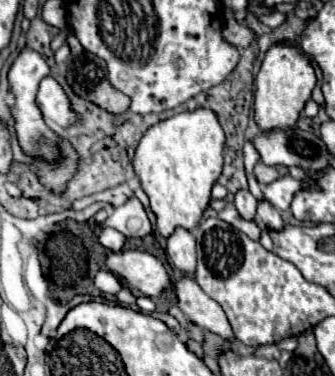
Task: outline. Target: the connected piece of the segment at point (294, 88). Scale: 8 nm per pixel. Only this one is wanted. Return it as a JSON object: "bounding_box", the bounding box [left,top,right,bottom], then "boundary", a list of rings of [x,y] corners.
{"bounding_box":[255,44,315,130],"boundary":[[[273,44],[255,76],[255,120],[261,130],[273,128],[293,128],[297,118],[311,98],[311,90],[315,88],[315,70],[311,66],[311,58],[301,52],[295,44]]]}

